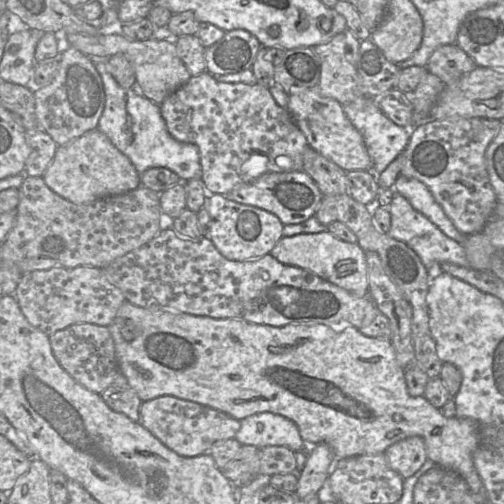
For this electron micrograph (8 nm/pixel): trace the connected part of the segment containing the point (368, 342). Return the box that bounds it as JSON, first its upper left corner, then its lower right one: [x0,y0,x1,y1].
[107,299,487,502]

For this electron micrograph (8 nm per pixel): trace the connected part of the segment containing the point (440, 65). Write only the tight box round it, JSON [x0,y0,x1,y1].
[426,44,477,86]

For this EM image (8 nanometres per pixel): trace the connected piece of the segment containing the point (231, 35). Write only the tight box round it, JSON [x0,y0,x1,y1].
[206,29,261,76]

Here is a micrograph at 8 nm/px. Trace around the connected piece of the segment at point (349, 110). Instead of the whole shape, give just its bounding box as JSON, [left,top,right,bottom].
[343,96,411,173]

